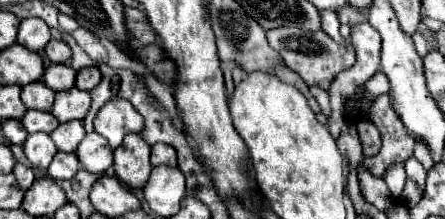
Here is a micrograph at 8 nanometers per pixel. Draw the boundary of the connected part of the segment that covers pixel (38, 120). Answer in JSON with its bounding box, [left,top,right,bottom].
[20,109,58,133]

